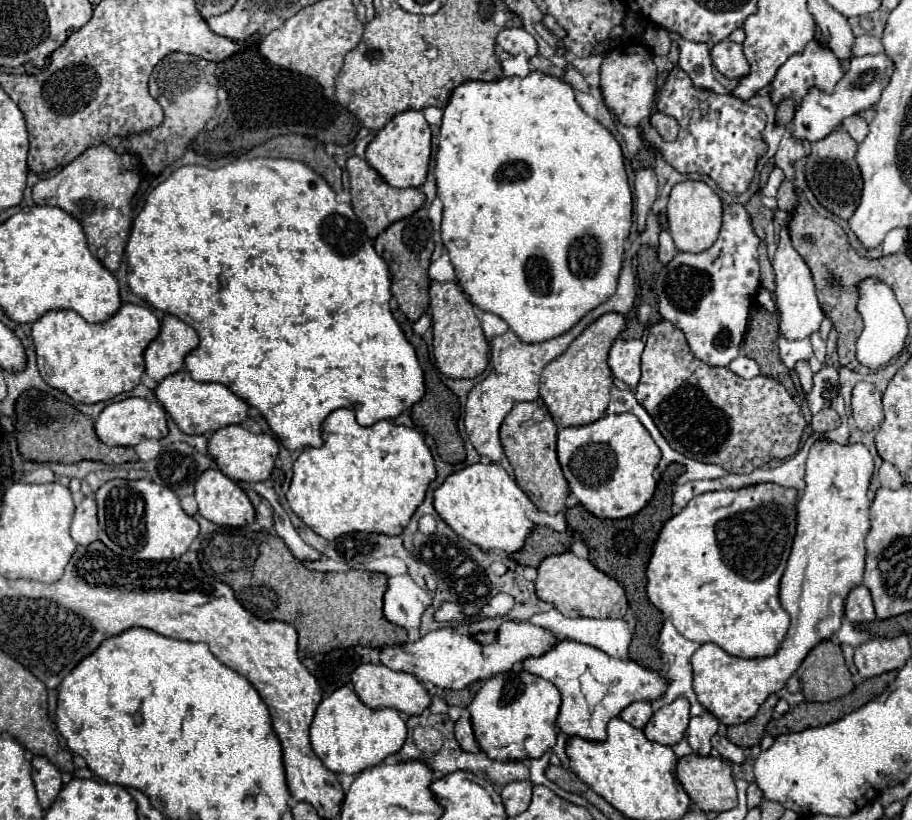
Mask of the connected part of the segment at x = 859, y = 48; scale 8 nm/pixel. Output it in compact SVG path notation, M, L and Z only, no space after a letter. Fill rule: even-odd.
M864 34L864 36L858 36L856 42L854 42L854 54L856 56L866 56L866 54L880 54L884 52L884 46L882 42L872 36L872 34Z

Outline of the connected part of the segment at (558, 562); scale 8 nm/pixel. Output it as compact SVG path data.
M572 552L548 556L538 568L536 594L540 600L554 604L564 616L586 616L586 618L624 618L628 600L624 588L604 572L596 570L590 560L578 558Z

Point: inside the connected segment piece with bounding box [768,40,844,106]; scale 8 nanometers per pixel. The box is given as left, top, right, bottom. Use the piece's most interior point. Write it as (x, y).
(816, 66)

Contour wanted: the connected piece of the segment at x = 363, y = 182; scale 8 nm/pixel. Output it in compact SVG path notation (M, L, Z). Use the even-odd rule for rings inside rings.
M350 156L346 162L346 170L350 176L350 194L352 194L352 208L356 216L362 220L366 226L366 234L370 238L376 238L382 230L386 230L392 222L398 222L402 218L412 216L416 210L420 210L426 202L426 196L420 188L394 188L388 182L380 178L380 174L364 160L358 156Z

